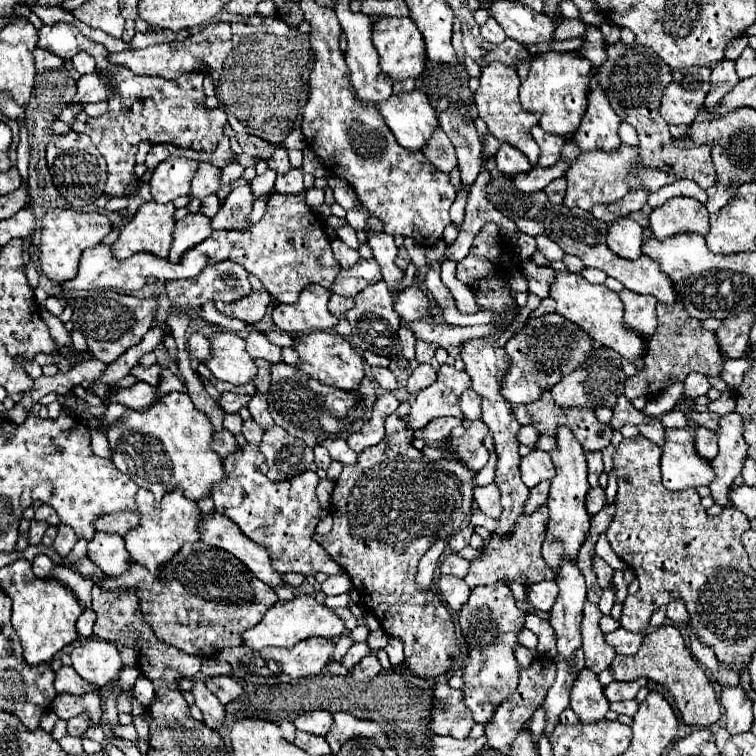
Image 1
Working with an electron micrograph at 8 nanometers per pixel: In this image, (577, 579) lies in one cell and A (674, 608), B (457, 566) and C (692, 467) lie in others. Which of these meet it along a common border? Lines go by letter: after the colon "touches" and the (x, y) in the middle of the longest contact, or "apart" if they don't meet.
A: apart
B: apart
C: apart

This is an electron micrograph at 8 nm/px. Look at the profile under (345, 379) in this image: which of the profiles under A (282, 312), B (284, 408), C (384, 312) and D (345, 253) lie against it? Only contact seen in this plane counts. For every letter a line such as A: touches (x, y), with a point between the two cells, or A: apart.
A: touches (311, 331)
B: touches (329, 385)
C: touches (354, 345)
D: apart

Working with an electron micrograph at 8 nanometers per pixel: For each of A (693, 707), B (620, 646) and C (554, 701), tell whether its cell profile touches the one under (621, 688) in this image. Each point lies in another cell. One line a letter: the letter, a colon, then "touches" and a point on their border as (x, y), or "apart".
A: touches (632, 680)
B: apart
C: apart

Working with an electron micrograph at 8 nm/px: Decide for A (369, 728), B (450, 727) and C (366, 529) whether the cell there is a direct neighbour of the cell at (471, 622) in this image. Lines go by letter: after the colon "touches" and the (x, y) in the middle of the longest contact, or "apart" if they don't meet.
A: apart
B: touches (467, 706)
C: touches (458, 627)

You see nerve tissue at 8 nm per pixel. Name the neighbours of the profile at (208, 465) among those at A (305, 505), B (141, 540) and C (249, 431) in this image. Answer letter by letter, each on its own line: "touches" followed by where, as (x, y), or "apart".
A: touches (218, 480)
B: touches (166, 493)
C: apart

